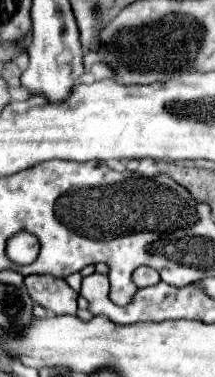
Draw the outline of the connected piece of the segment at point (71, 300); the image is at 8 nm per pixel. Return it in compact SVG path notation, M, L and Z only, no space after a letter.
M27 275L25 287L33 301L55 315L77 313L77 293L65 283L65 279L53 275Z

